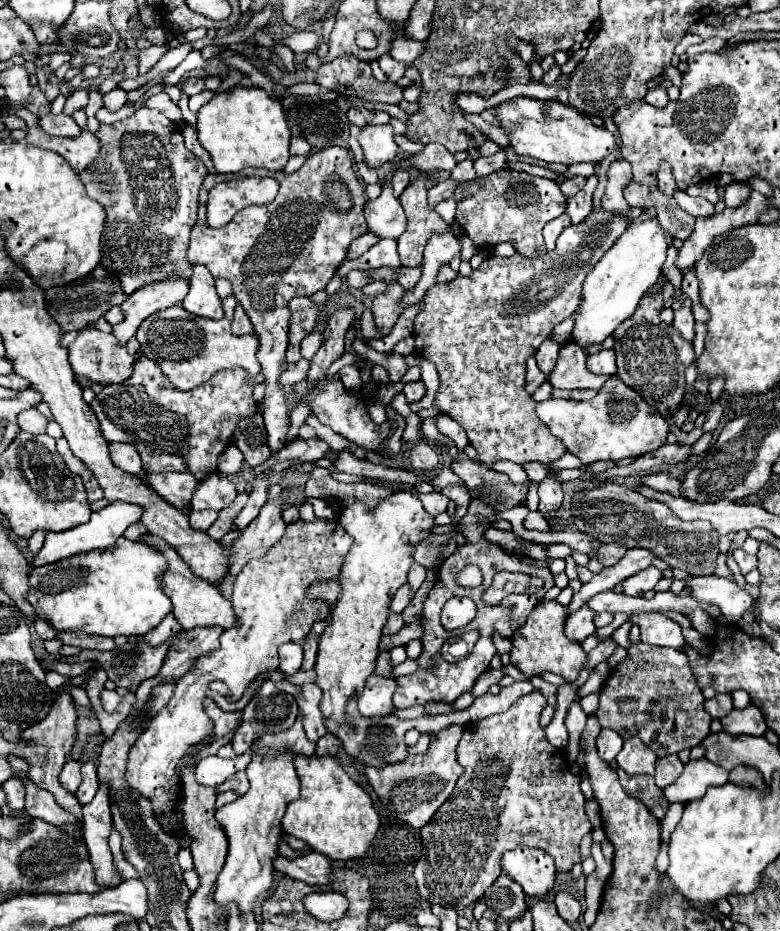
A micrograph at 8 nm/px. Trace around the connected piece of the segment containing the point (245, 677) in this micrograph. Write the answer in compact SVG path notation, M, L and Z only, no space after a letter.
M315 519L313 523L297 521L287 525L283 537L267 551L263 559L249 561L235 579L233 611L239 627L225 629L221 635L219 651L213 651L197 663L193 671L177 679L175 693L165 711L153 717L147 729L139 735L129 751L127 783L139 791L153 805L153 815L167 835L185 833L183 815L179 807L181 781L177 777L179 759L187 749L213 733L213 723L203 711L205 691L211 681L223 681L229 687L229 701L239 701L245 687L265 671L279 667L277 647L285 641L303 641L315 621L329 617L329 605L325 599L309 599L309 587L315 581L337 579L343 557L347 555L353 539L339 527L337 521Z

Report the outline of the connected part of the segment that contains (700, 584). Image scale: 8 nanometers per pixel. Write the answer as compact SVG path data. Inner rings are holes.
M689 575L685 579L685 587L691 591L691 597L695 601L719 605L723 617L729 619L729 623L737 623L751 603L751 595L725 577Z

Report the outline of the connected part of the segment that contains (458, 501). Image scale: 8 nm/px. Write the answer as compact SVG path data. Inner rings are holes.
M451 485L451 487L445 487L445 489L439 489L443 495L447 495L453 503L455 503L455 521L453 521L453 531L457 533L459 531L459 523L461 523L461 517L467 513L467 507L469 507L469 501L471 501L471 495L467 491L467 487L457 487L457 485Z

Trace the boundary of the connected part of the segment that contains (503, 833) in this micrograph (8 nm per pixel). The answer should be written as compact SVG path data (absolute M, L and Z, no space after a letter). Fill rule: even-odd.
M535 689L533 693L519 697L505 713L491 715L487 719L481 719L481 721L465 726L463 737L461 737L459 747L457 747L457 761L463 765L465 771L459 777L459 781L457 781L457 785L453 789L453 795L437 809L437 813L433 815L433 819L425 827L421 827L421 845L423 845L423 851L421 851L421 857L415 863L415 871L413 871L413 877L417 881L417 889L419 889L421 899L425 899L429 903L443 905L443 907L453 907L453 909L465 909L465 907L469 907L471 903L475 903L477 899L481 899L483 893L487 891L487 887L501 875L501 857L503 857L503 853L505 851L511 851L511 849L515 849L519 845L529 845L529 847L537 847L537 849L547 851L555 859L557 871L571 871L571 867L581 861L581 857L579 857L579 841L583 839L585 833L591 831L591 823L589 823L589 819L585 815L585 797L583 797L581 787L579 787L579 777L573 775L567 769L569 765L567 765L565 753L557 753L557 749L551 743L547 743L545 731L539 725L539 715L541 715L541 711L543 711L545 705L547 705L545 697L541 695L541 691Z

